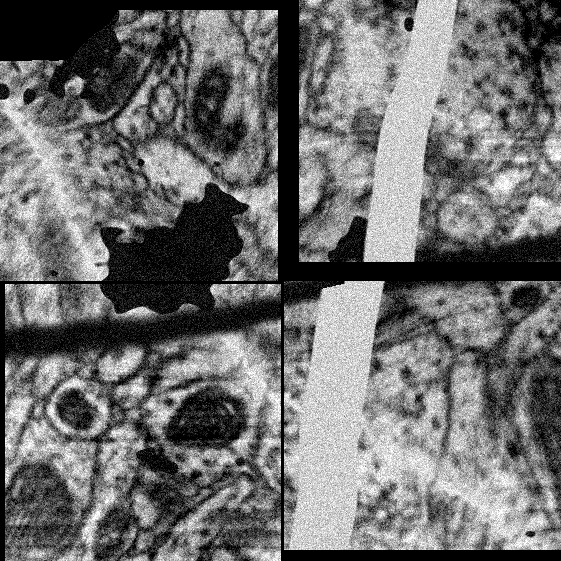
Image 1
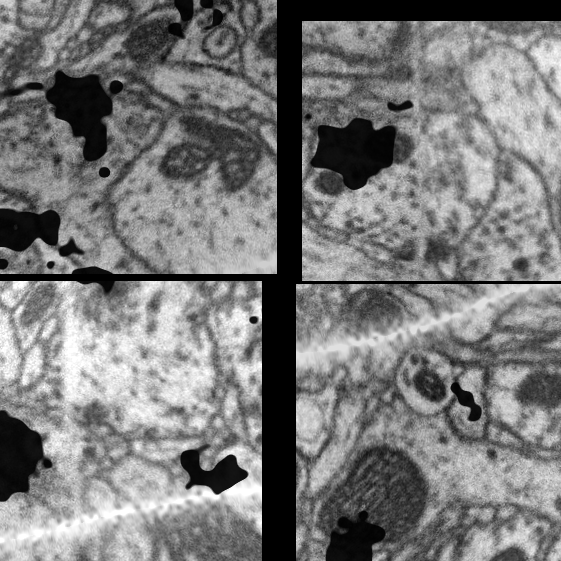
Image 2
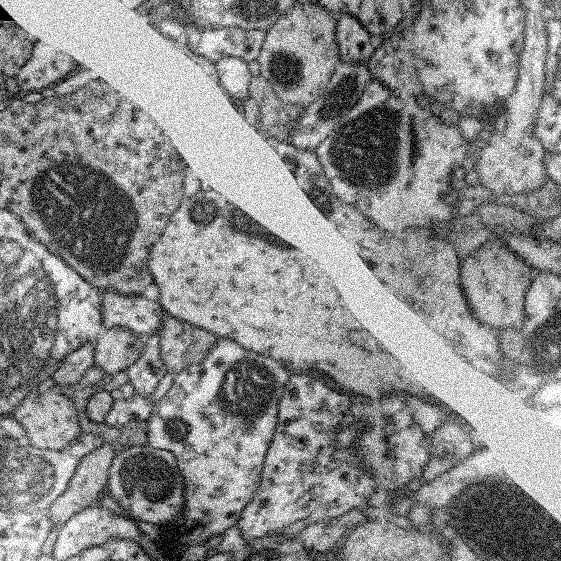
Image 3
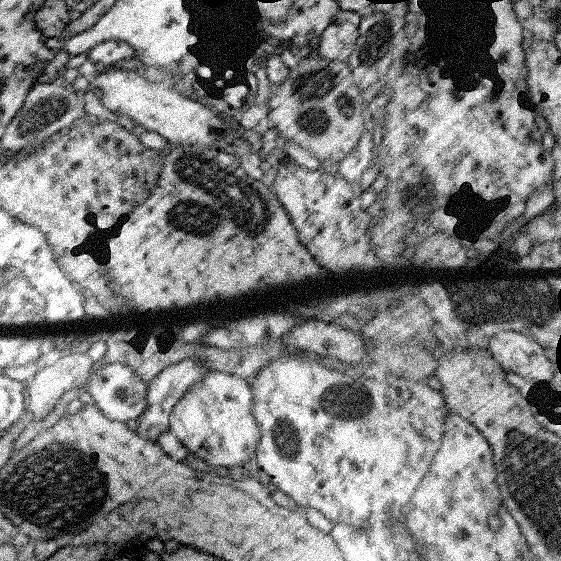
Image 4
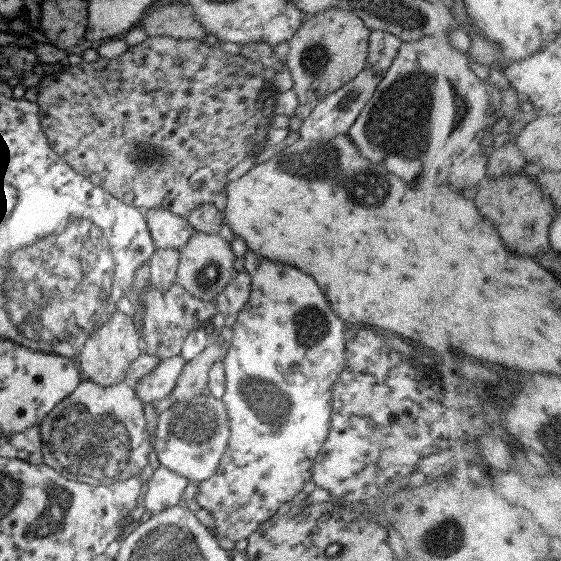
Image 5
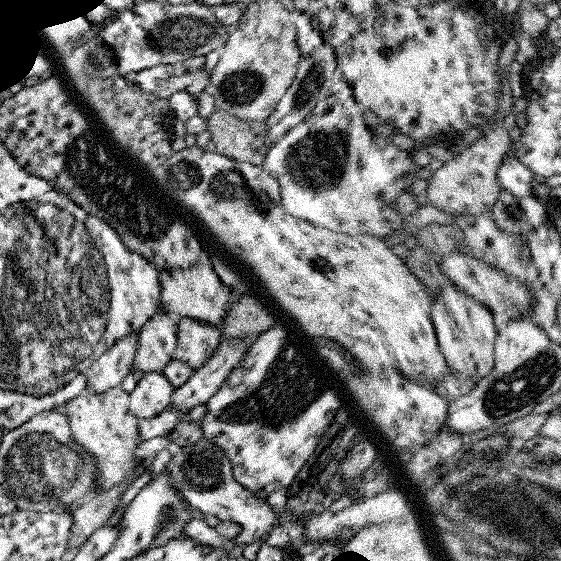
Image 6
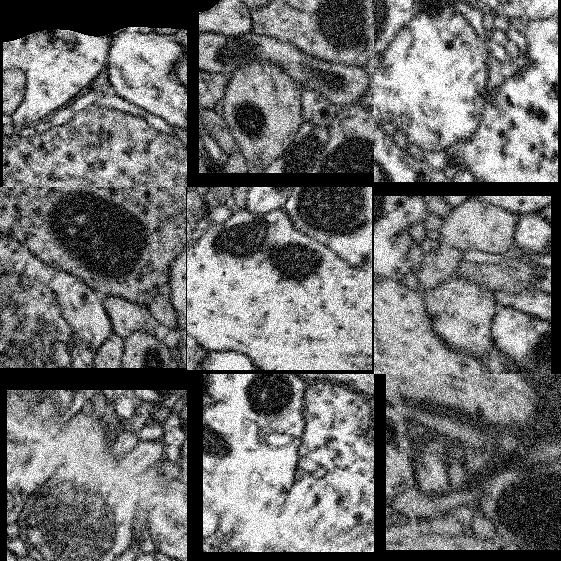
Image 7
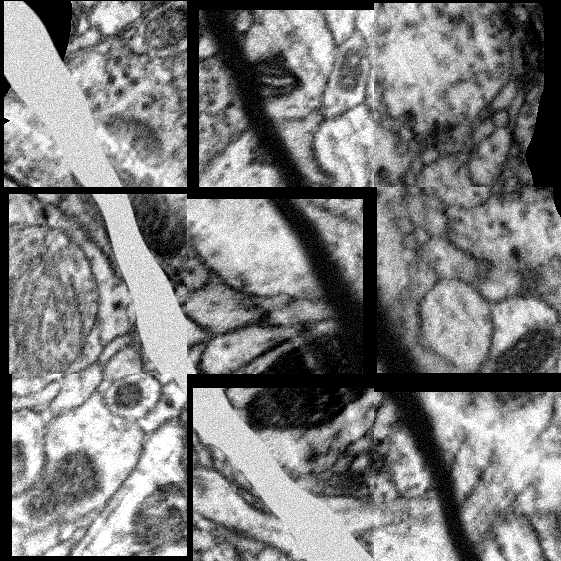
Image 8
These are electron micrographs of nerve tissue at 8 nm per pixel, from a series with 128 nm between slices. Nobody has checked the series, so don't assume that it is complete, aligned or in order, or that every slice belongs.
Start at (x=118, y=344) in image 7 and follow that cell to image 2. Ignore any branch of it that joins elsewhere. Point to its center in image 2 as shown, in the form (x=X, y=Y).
(x=349, y=412)

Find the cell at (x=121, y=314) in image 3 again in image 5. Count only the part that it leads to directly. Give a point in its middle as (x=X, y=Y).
(x=164, y=229)

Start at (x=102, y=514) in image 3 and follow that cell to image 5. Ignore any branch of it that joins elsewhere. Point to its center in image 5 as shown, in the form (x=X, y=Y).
(x=164, y=490)

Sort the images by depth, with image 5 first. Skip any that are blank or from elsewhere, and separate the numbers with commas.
5, 7, 3, 6, 8, 1, 2, 4

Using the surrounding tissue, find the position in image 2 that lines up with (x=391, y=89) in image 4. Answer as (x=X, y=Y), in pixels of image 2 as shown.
(x=59, y=328)

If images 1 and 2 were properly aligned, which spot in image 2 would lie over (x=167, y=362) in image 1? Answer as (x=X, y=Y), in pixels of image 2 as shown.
(x=505, y=337)

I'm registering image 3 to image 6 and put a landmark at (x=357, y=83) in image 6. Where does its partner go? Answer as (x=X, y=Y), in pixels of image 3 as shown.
(x=399, y=74)

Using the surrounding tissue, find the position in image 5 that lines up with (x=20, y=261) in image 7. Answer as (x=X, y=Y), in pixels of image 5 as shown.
(x=78, y=191)

